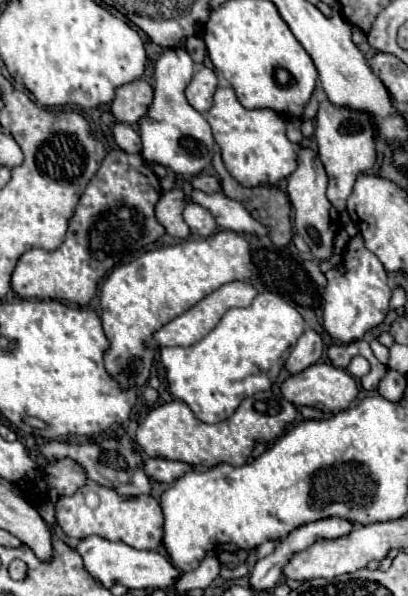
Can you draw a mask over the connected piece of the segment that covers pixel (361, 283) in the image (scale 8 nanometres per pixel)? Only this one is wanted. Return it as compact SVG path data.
M360 235L352 237L346 251L342 265L330 269L325 274L328 285L323 289L323 328L328 335L340 343L348 345L352 341L362 339L366 331L380 325L388 313L390 307L390 287L388 287L388 275L384 271L384 265L378 261L378 257L364 247L364 241Z

